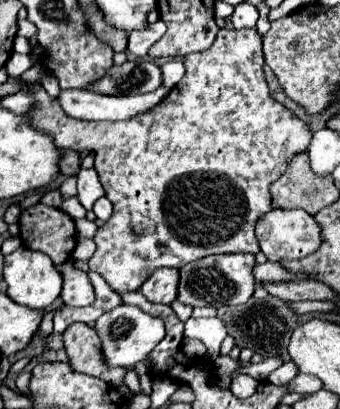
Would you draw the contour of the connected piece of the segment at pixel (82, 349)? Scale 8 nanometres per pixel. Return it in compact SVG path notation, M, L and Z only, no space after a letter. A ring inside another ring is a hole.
M81 322L71 324L65 330L63 340L69 356L69 366L73 366L75 372L97 376L113 386L123 384L127 368L105 368L105 360L101 360L101 340L95 328L89 328Z

